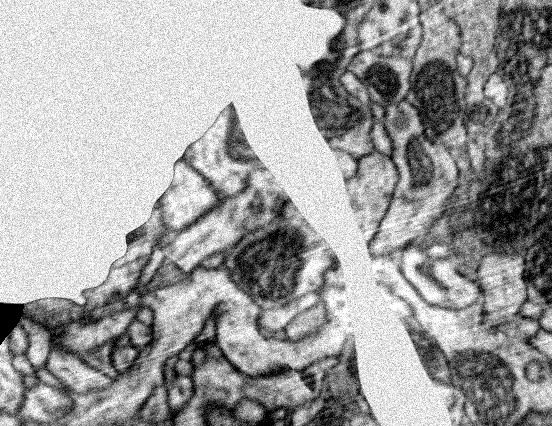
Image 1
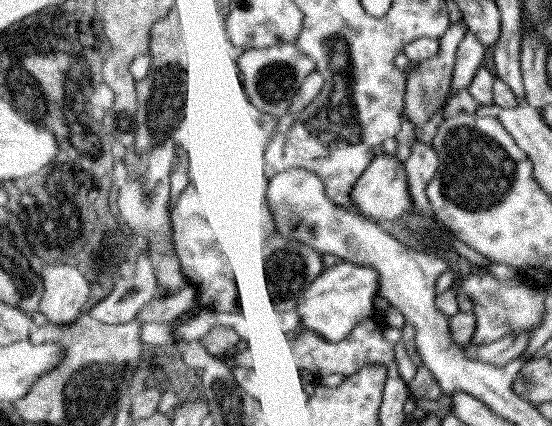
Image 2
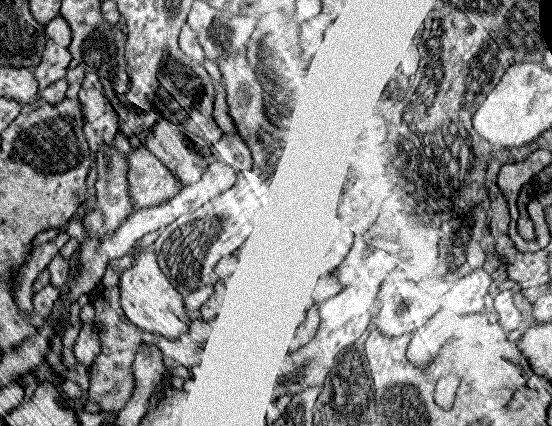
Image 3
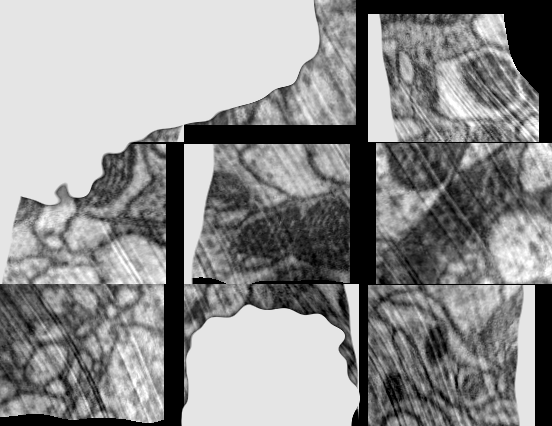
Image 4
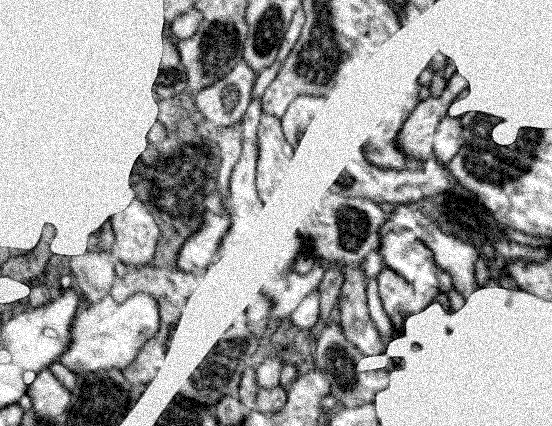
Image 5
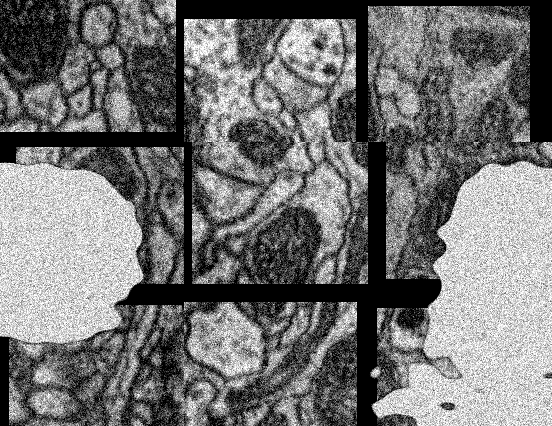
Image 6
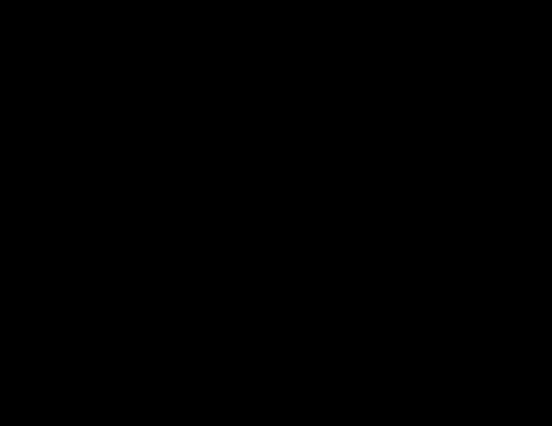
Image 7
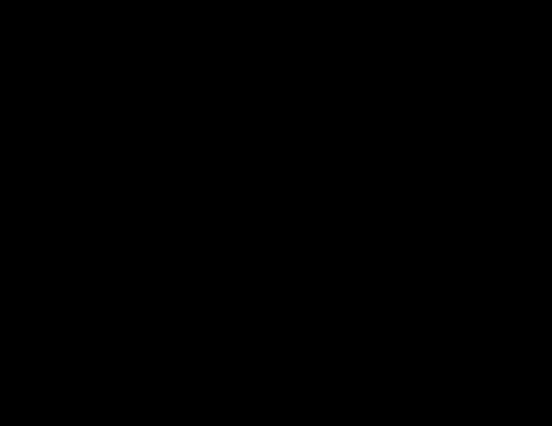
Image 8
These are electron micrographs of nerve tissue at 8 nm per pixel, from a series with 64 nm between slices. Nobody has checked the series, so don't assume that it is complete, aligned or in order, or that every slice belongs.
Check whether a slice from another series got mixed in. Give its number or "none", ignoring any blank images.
none

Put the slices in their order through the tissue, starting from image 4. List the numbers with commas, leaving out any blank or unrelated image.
4, 5, 2, 1, 3, 6

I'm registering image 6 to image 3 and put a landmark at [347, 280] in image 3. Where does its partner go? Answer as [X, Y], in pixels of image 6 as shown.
[344, 270]

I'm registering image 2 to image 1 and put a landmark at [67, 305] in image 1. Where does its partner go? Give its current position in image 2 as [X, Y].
[528, 263]

